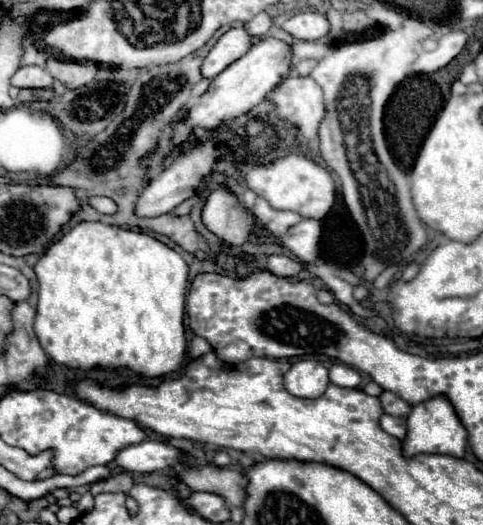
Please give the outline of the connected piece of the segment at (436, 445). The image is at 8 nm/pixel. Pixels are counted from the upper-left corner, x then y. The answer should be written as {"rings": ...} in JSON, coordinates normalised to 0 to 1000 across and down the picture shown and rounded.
{"rings":[[[901,756],[892,764],[867,768],[843,794],[843,832],[834,836],[830,863],[834,870],[855,870],[867,863],[905,863],[905,867],[934,867],[934,870],[963,870],[967,851],[967,821],[946,798],[934,768],[921,756]]]}

